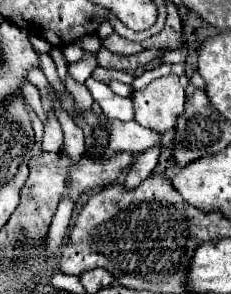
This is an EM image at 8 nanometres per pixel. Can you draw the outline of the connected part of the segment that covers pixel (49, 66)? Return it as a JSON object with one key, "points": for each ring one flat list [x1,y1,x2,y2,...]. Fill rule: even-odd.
{"points":[[41,54,41,66,43,66,43,74,47,76,49,84,55,84,53,88,55,88,57,92,63,92,63,90,65,90,65,86,63,86,63,82,61,82,61,78,57,76,55,62,51,60,51,56,49,56,49,54]]}

